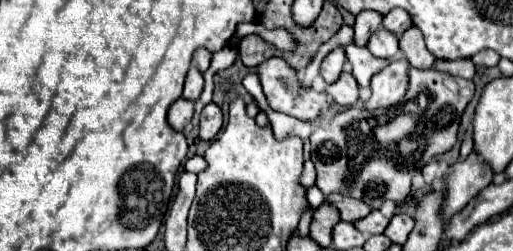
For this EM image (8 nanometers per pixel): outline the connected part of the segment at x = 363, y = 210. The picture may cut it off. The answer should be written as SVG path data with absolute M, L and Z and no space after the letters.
M340 194L326 196L326 202L340 212L340 220L344 222L356 222L358 218L364 218L366 214L370 214L370 208L364 202L358 202L354 198L342 198Z

